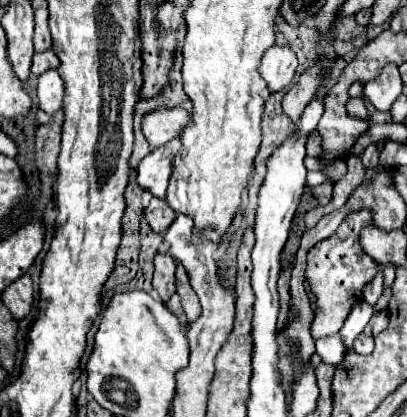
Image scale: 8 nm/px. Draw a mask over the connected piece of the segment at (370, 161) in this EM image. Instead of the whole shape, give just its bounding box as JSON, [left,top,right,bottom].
[361,143,379,169]

